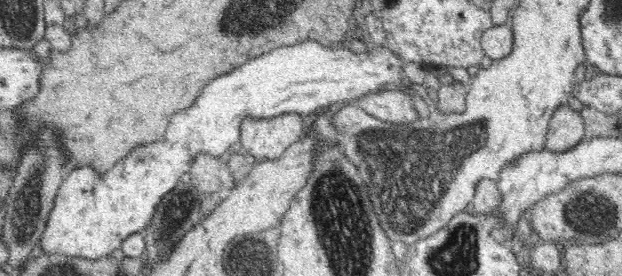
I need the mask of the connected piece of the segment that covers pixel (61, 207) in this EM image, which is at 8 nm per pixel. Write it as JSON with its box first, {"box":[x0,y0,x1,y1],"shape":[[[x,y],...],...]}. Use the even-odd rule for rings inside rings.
{"box":[40,40,409,259],"shape":[[[309,40],[299,41],[299,45],[293,47],[283,47],[265,53],[263,57],[253,59],[249,65],[243,65],[227,75],[213,79],[203,87],[187,109],[176,113],[163,139],[149,145],[137,146],[129,155],[127,163],[115,165],[97,179],[91,179],[91,167],[75,169],[65,177],[49,214],[45,231],[40,237],[42,254],[57,253],[67,257],[99,259],[113,253],[129,235],[141,231],[149,223],[163,197],[178,185],[181,175],[190,170],[200,151],[206,151],[215,158],[225,159],[237,148],[241,125],[245,118],[271,119],[283,113],[303,116],[312,114],[317,109],[335,109],[367,94],[379,93],[395,83],[399,89],[407,90],[409,85],[403,74],[404,62],[403,58],[397,56],[397,53],[386,45],[355,53],[346,43],[328,48],[317,41]]]}

